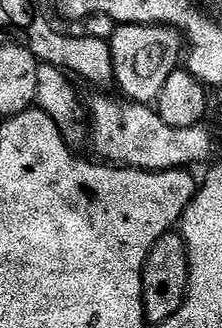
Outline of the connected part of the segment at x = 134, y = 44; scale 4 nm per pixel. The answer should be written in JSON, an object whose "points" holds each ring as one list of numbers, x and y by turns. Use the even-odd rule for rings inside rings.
{"points":[[122,24,111,36,109,44,114,61,114,82,123,90,121,93,131,102,157,103,164,84,168,84,168,76,179,69,183,35,169,26]]}

